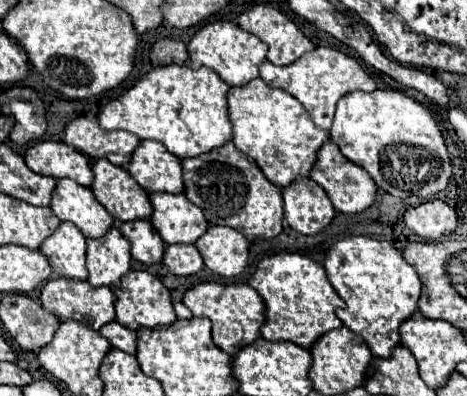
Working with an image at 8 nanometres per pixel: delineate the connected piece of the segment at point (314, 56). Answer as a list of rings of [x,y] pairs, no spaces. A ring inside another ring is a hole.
[[[315,47],[313,51],[305,53],[295,63],[285,65],[285,67],[277,67],[269,61],[263,61],[259,67],[259,75],[267,85],[279,87],[291,93],[305,107],[311,121],[319,129],[325,129],[325,131],[331,129],[335,105],[343,95],[347,95],[349,91],[357,91],[357,89],[375,91],[375,81],[363,71],[363,67],[353,57],[347,57],[345,53],[331,49],[331,47]]]

